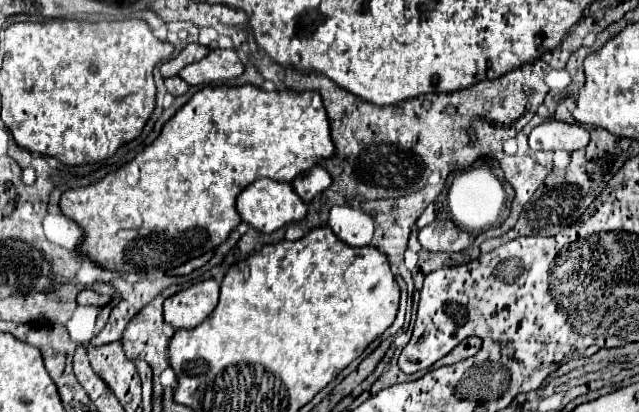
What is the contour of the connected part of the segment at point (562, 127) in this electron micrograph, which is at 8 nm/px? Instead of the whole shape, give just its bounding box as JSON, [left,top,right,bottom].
[530,122,590,150]

